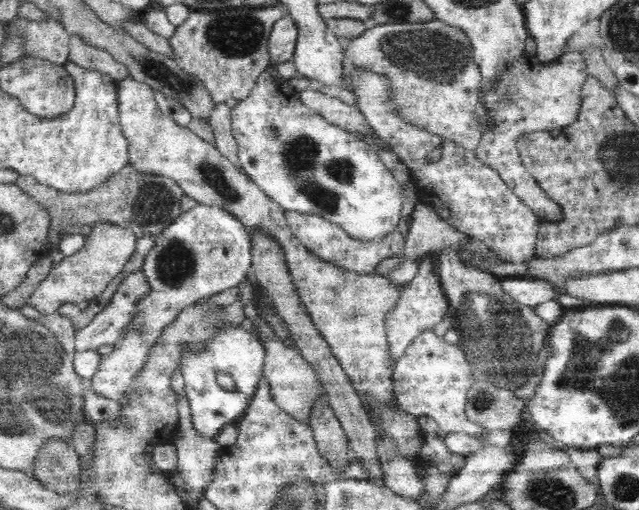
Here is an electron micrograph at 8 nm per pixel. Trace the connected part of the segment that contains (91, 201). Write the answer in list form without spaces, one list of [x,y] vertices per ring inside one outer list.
[[[131,164],[122,167],[105,183],[93,187],[87,193],[63,193],[54,187],[39,183],[29,175],[19,175],[16,184],[21,191],[30,195],[38,205],[42,205],[49,212],[49,248],[59,247],[64,238],[87,237],[89,231],[93,230],[93,225],[101,221],[130,228],[138,239],[151,237],[156,240],[170,223],[184,213],[180,208],[184,191],[176,181],[162,175],[141,173]]]

